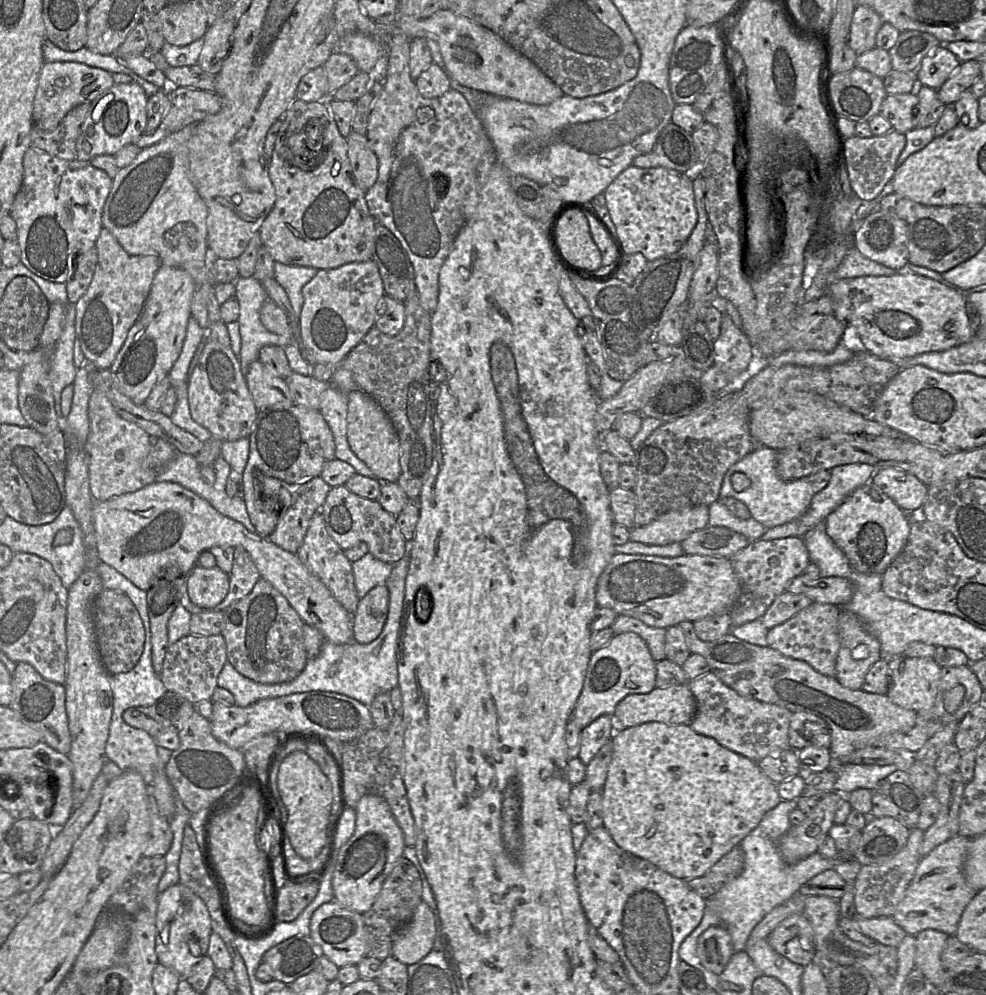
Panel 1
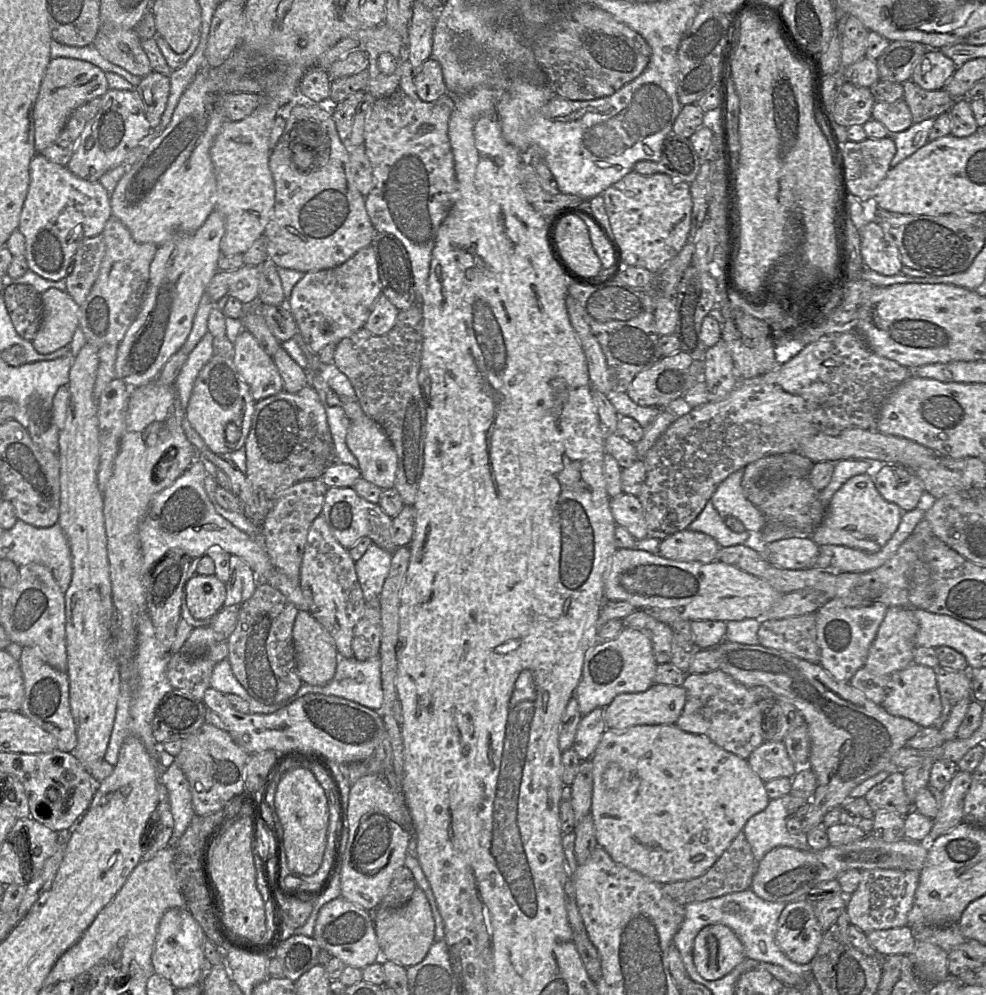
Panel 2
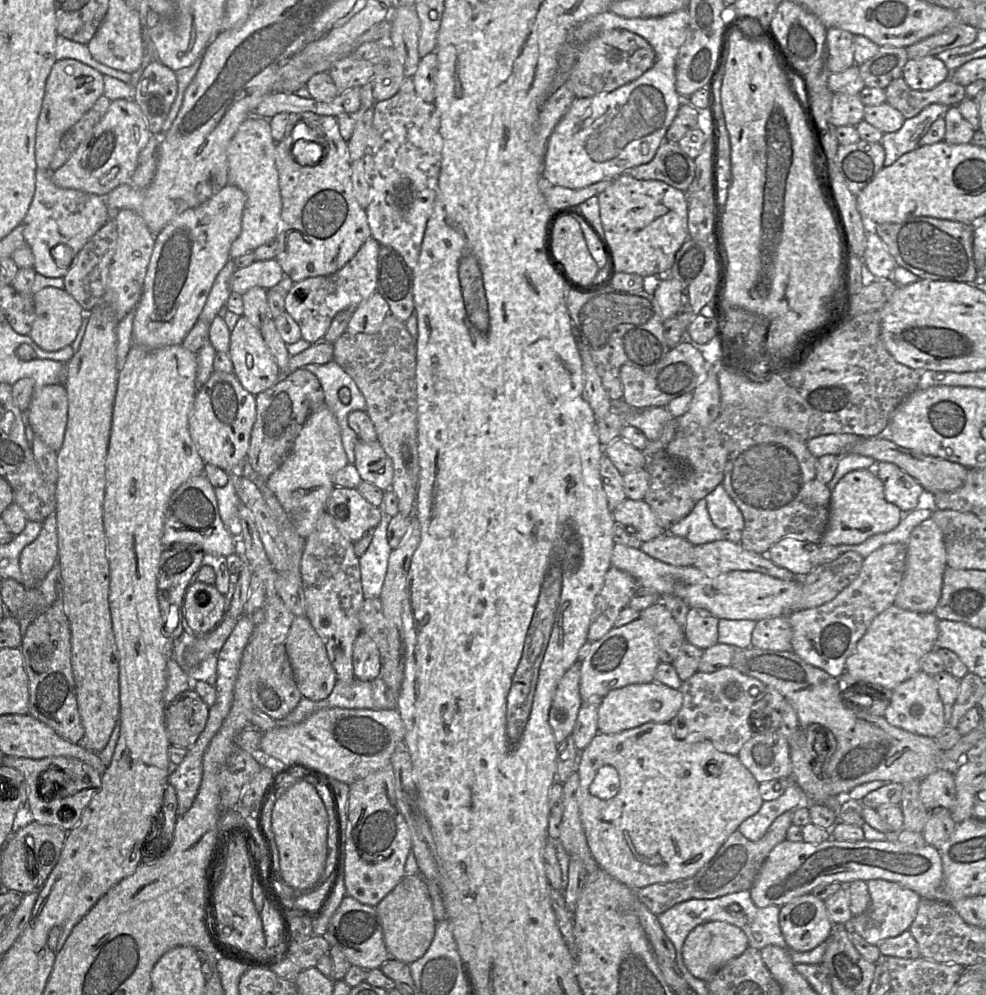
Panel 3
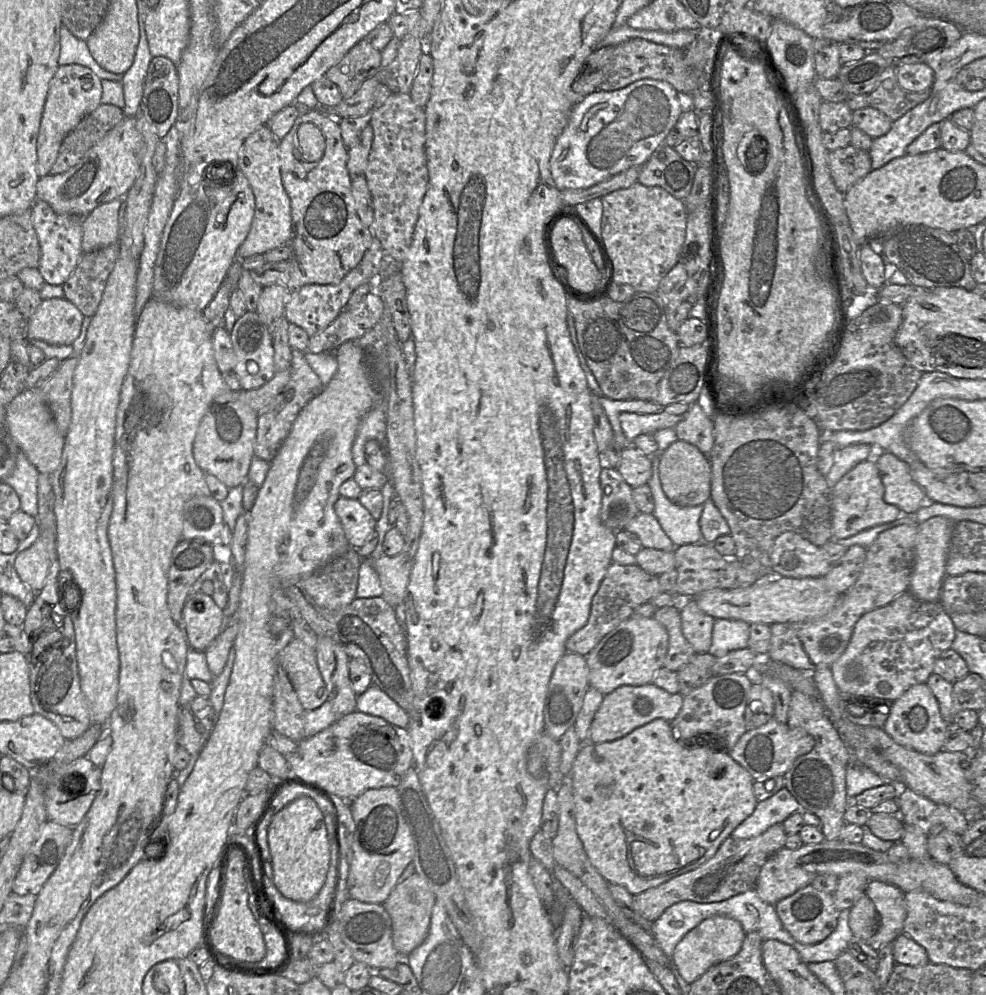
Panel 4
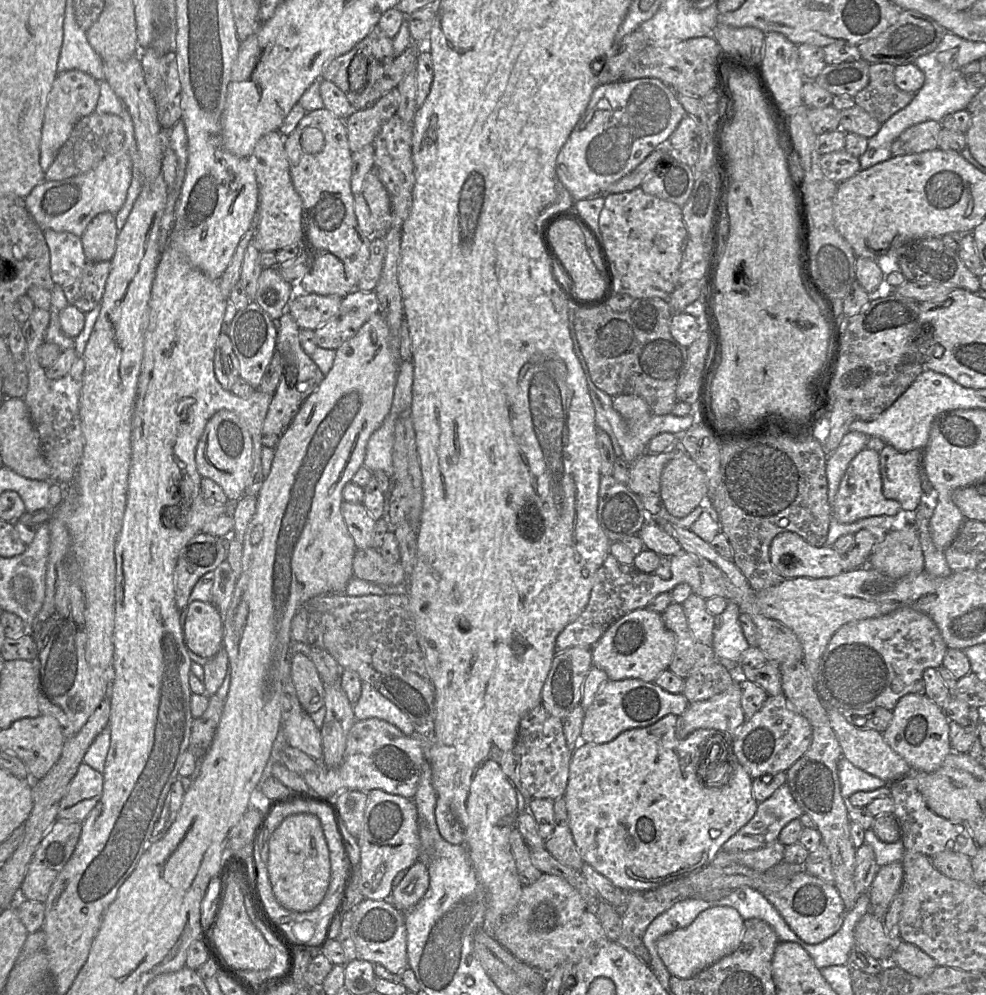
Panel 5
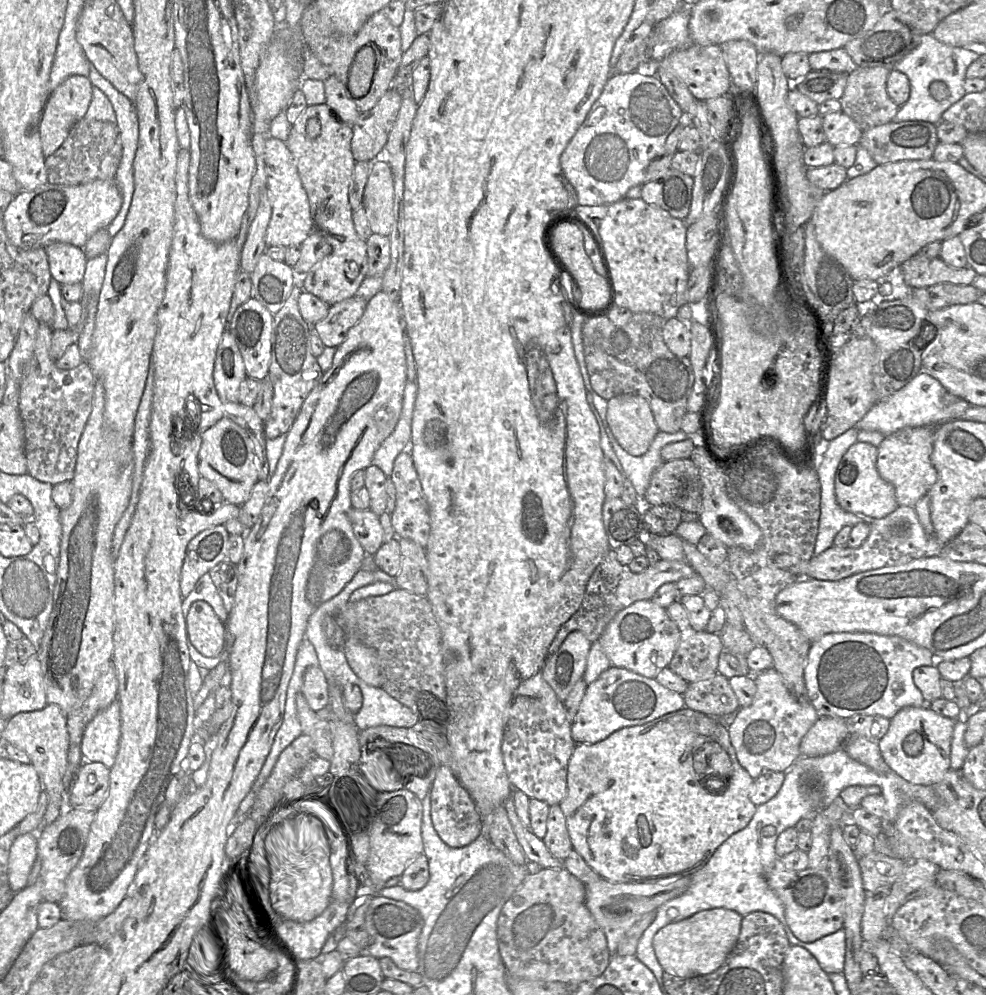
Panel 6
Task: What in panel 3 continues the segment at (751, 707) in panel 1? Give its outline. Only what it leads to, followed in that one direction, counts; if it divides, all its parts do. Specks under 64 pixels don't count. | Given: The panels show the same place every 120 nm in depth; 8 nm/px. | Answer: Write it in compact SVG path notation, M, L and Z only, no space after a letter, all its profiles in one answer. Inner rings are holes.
M724 667L712 673L697 671L683 681L679 688L683 695L683 703L676 716L669 722L675 737L679 740L700 737L711 741L720 752L737 755L754 735L750 726L752 706L765 689L764 683L734 667Z

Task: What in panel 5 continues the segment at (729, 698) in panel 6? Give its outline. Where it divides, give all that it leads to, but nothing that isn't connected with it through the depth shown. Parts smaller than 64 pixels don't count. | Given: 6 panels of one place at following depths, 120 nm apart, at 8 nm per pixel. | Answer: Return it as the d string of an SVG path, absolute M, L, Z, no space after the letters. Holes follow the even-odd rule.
M716 660L684 679L682 693L689 703L707 700L727 690L734 676Z

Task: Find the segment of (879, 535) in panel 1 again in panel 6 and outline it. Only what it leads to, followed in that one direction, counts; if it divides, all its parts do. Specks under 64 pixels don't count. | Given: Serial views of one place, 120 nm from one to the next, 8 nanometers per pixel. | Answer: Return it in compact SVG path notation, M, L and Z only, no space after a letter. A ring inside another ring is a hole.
M856 442L841 458L835 475L835 494L843 510L881 519L898 508L894 486L881 478L878 473L877 456L877 447L867 442Z

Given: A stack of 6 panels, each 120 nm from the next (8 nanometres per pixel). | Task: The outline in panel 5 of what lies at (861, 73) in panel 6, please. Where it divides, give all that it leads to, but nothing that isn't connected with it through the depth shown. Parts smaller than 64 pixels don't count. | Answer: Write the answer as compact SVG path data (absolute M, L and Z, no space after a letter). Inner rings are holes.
M887 63L870 64L867 86L853 97L857 106L881 124L905 108L916 94L898 89L894 83L895 68Z

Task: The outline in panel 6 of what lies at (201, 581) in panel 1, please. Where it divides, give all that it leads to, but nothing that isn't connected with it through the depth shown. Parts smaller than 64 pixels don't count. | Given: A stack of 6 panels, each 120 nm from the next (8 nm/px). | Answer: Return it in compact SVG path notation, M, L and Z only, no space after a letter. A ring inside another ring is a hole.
M204 600L194 601L185 618L188 641L205 657L224 657L226 628Z

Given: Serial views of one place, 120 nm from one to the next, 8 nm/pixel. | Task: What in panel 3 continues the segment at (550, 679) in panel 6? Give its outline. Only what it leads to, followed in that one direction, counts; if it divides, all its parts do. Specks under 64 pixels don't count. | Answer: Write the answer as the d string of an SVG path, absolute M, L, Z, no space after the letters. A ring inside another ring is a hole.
M578 662L572 665L560 679L549 710L548 722L557 745L572 735L581 706Z

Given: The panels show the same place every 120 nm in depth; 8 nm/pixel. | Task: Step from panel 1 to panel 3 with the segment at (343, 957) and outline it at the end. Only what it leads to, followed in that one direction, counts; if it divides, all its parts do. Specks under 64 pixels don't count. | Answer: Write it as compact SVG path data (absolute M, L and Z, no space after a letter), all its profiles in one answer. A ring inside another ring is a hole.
M345 896L331 917L325 938L330 946L338 946L352 965L365 970L380 968L391 956L386 948L383 929L376 908Z

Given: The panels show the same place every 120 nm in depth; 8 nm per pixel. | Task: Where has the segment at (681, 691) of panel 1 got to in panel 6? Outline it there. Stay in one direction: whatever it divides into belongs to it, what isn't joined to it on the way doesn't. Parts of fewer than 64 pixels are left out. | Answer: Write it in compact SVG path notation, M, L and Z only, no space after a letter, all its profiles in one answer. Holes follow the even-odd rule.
M611 666L597 680L588 684L572 723L572 738L576 745L595 744L624 727L646 724L684 706L682 694L661 685L655 678L647 678L625 668Z

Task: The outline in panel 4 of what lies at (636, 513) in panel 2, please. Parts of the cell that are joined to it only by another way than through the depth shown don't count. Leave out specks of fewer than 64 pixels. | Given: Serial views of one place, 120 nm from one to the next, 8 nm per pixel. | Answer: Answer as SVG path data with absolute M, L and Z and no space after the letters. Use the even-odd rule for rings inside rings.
M639 512L625 527L634 534L642 547L674 551L674 544L652 513Z

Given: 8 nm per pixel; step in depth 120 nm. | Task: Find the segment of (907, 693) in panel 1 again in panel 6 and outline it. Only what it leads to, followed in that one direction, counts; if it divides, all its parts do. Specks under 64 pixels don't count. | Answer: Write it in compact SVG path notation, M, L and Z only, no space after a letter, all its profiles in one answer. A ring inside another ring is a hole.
M926 707L902 708L890 721L887 733L878 742L890 770L909 783L933 786L950 769L952 734L956 719L941 716Z

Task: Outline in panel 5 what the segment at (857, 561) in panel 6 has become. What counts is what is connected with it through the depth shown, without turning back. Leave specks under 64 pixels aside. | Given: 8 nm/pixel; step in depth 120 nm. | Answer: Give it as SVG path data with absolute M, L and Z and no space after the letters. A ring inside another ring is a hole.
M786 531L778 534L771 542L770 562L774 569L784 578L830 578L845 571L850 571L845 556L837 552L832 546L814 547L803 540L798 534Z

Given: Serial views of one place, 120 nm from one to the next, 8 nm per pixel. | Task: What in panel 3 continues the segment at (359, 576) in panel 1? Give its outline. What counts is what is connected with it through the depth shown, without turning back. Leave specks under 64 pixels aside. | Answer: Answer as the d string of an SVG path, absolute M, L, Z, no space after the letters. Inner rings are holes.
M380 505L381 521L372 531L372 540L366 552L359 558L361 585L365 599L380 597L387 573L391 547L387 540L389 517L384 505Z

